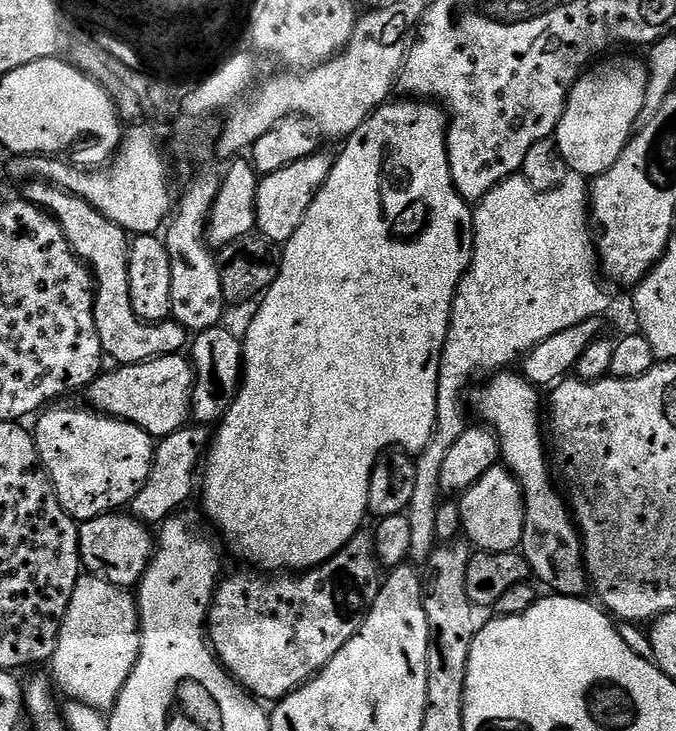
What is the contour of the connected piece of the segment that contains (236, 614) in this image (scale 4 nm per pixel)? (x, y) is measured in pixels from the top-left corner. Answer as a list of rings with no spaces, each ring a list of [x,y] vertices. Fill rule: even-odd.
[[[361,530],[354,534],[346,547],[338,550],[338,554],[316,568],[300,570],[295,574],[256,572],[225,575],[217,583],[216,591],[212,593],[212,604],[208,608],[206,639],[216,653],[216,659],[245,692],[261,702],[279,702],[317,676],[328,665],[330,658],[334,658],[334,654],[338,654],[338,650],[342,650],[350,638],[354,638],[380,593],[382,565],[375,535],[371,531]]]

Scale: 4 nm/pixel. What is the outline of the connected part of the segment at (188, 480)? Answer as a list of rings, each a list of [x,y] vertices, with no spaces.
[[[195,422],[189,423],[187,426],[174,430],[174,434],[163,437],[156,444],[156,453],[152,459],[152,469],[150,470],[150,478],[146,478],[146,486],[142,486],[142,490],[138,494],[138,498],[134,498],[130,505],[131,515],[140,520],[147,526],[159,526],[165,520],[177,515],[181,511],[180,507],[187,502],[192,496],[192,491],[197,491],[198,477],[202,472],[202,465],[208,454],[208,445],[210,443],[210,432],[207,427],[201,426]]]

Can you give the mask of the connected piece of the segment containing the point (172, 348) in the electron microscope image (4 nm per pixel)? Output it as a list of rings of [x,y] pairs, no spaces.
[[[34,180],[25,183],[23,188],[23,199],[27,200],[30,204],[37,204],[38,207],[52,215],[52,217],[59,222],[61,230],[66,234],[66,238],[70,242],[73,252],[75,252],[85,264],[91,267],[92,275],[96,282],[94,322],[98,326],[98,338],[102,342],[104,353],[118,358],[118,362],[121,365],[145,364],[148,360],[157,360],[163,356],[175,356],[183,353],[185,349],[189,347],[189,332],[180,324],[177,324],[175,320],[169,318],[159,322],[149,322],[140,320],[138,314],[134,314],[134,306],[130,302],[128,281],[126,279],[130,236],[122,226],[110,222],[110,218],[106,218],[101,212],[94,210],[94,206],[90,206],[90,202],[86,202],[82,198],[78,198],[69,192],[63,192],[62,189],[54,187],[53,184],[46,184],[43,180]]]

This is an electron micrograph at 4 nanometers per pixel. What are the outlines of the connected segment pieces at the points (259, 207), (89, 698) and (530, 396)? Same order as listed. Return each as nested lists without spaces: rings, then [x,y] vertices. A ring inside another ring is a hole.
[[[315,152],[312,156],[286,166],[286,170],[278,170],[261,179],[256,199],[256,227],[259,235],[283,246],[296,233],[298,226],[302,226],[302,218],[306,218],[306,210],[310,210],[310,202],[332,169],[333,157],[327,156],[326,152]]]
[[[81,575],[79,582],[75,584],[74,594],[71,595],[70,606],[67,607],[60,627],[58,646],[50,661],[54,672],[52,678],[59,691],[64,691],[67,699],[80,701],[103,712],[111,711],[139,657],[140,612],[136,608],[135,595],[97,576]]]
[[[501,370],[489,375],[481,383],[485,384],[476,393],[474,393],[475,391],[471,393],[470,400],[471,403],[472,400],[476,403],[476,412],[484,419],[481,421],[496,433],[496,438],[500,442],[503,467],[507,468],[516,477],[516,481],[520,484],[520,489],[524,491],[524,542],[522,555],[532,568],[532,576],[541,585],[544,583],[548,590],[553,593],[561,596],[583,597],[590,588],[588,569],[584,567],[584,544],[580,540],[580,529],[576,526],[565,497],[562,492],[562,497],[560,497],[560,492],[552,485],[552,476],[548,473],[550,456],[546,451],[545,437],[544,440],[540,437],[540,396],[536,393],[539,391],[537,385],[525,380],[519,371],[512,371],[516,370]]]

